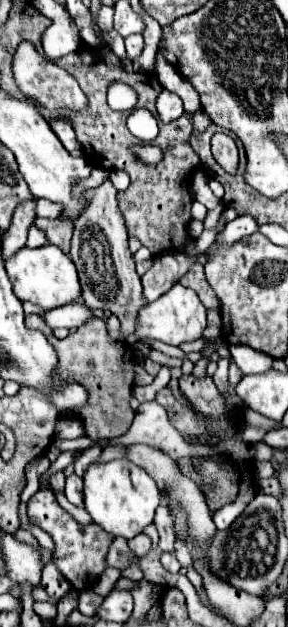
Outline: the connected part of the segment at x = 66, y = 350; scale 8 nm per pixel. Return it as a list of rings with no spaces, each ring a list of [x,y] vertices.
[[[26,316],[26,326],[40,330],[58,354],[58,374],[66,382],[82,384],[88,392],[88,402],[80,409],[79,416],[84,424],[86,435],[91,440],[118,438],[130,428],[135,412],[130,407],[132,384],[134,384],[134,350],[120,342],[120,368],[118,368],[118,342],[114,342],[106,332],[106,322],[100,318],[88,320],[74,334],[58,340],[46,322],[38,316]]]

